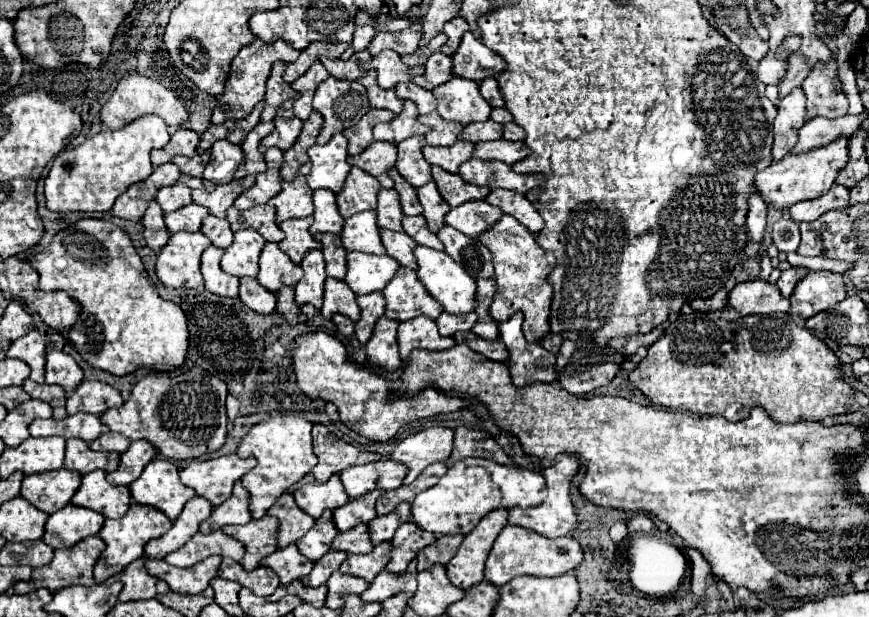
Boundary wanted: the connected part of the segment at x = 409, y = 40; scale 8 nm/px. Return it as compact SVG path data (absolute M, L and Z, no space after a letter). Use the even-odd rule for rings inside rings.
M404 29L398 33L382 33L378 31L374 35L374 39L368 45L370 55L378 55L382 49L392 49L396 53L412 53L418 49L422 33L420 31L412 31L412 29Z

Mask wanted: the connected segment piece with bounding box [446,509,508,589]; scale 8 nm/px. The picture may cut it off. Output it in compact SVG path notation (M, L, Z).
M494 509L464 537L456 555L446 565L448 577L456 587L468 589L484 579L484 563L492 543L506 525L506 517L506 509Z

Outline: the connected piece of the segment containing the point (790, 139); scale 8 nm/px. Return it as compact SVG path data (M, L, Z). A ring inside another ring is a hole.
M796 87L790 91L778 105L778 115L774 119L774 145L772 145L772 157L778 161L788 153L792 143L796 143L796 131L806 121L806 97L802 87Z

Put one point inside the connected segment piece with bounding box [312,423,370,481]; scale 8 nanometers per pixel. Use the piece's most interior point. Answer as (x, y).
(334, 454)

